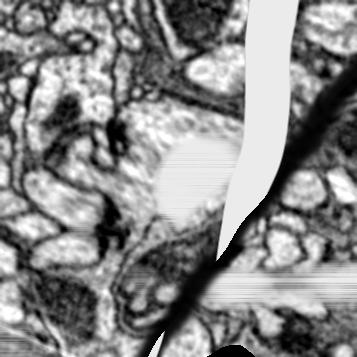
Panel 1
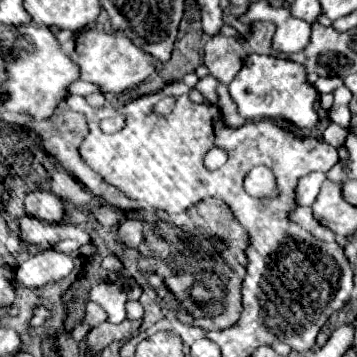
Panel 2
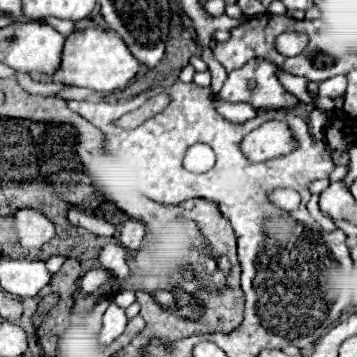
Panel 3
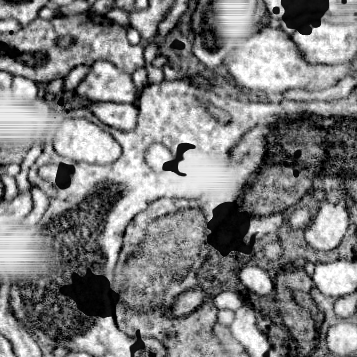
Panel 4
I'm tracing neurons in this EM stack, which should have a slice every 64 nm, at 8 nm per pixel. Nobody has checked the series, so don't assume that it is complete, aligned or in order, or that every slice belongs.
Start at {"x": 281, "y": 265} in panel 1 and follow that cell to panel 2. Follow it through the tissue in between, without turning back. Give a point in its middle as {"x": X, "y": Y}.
{"x": 50, "y": 266}

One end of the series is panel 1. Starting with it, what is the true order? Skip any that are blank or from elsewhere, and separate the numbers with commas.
1, 2, 3, 4

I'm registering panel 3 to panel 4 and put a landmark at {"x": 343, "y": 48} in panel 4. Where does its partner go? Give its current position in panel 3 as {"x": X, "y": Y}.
{"x": 13, "y": 48}

